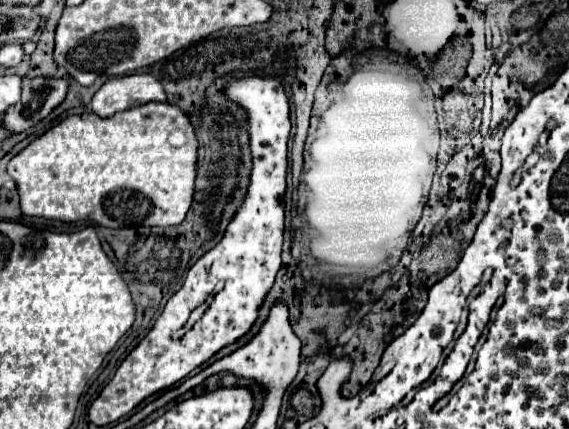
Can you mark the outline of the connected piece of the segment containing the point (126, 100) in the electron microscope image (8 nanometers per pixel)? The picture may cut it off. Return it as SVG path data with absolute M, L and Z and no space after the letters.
M133 74L107 80L91 100L91 110L101 118L147 102L165 102L165 90L151 74Z

